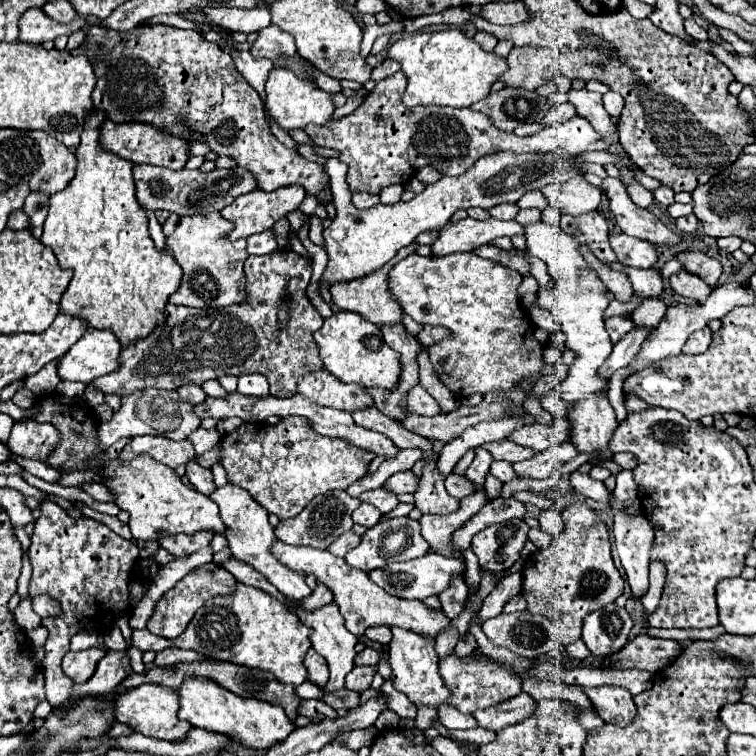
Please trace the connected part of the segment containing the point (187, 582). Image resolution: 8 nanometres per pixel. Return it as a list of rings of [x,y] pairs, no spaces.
[[[204,564],[200,568],[194,568],[190,574],[186,574],[166,596],[162,596],[154,608],[154,614],[148,622],[148,630],[162,638],[176,638],[186,630],[190,620],[194,618],[196,610],[206,604],[206,600],[216,596],[226,596],[236,590],[236,578],[224,570],[218,564]]]

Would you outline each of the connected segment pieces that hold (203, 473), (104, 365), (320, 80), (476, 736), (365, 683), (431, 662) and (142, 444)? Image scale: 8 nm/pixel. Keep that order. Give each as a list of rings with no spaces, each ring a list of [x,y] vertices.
[[[196,458],[186,464],[186,476],[192,482],[192,486],[202,494],[210,494],[216,488],[214,482],[212,482],[212,470],[204,468],[204,466],[198,466]]]
[[[88,330],[60,360],[56,366],[56,374],[62,380],[72,380],[72,382],[84,382],[90,384],[94,378],[104,376],[112,370],[118,368],[118,354],[122,346],[118,338],[110,330]]]
[[[316,72],[316,86],[320,90],[324,90],[324,92],[340,92],[342,90],[338,80],[334,80],[334,78],[330,78],[330,76],[322,74],[322,72]]]
[[[472,728],[472,730],[450,730],[450,738],[456,738],[456,740],[468,740],[468,742],[474,742],[478,746],[486,744],[486,742],[492,742],[494,738],[494,732],[488,732],[484,728]]]
[[[356,666],[348,676],[346,676],[346,688],[354,692],[364,692],[372,684],[372,674],[374,668],[370,666]]]
[[[392,628],[392,634],[394,638],[388,644],[388,650],[394,688],[398,692],[404,692],[416,706],[438,708],[442,704],[450,704],[450,688],[442,682],[442,676],[438,674],[438,656],[434,652],[434,640],[402,628]]]
[[[136,436],[120,452],[118,460],[120,462],[130,462],[136,456],[142,456],[142,454],[154,458],[156,462],[160,462],[168,468],[176,468],[180,464],[186,464],[190,458],[196,456],[196,452],[194,452],[194,448],[188,440],[174,442],[174,440],[164,438],[164,436]]]

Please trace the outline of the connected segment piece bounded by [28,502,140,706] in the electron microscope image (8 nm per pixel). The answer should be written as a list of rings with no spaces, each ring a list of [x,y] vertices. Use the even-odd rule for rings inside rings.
[[[42,502],[40,504],[40,518],[34,522],[32,546],[28,550],[28,558],[32,562],[30,596],[48,594],[62,604],[62,616],[42,620],[42,626],[46,626],[50,632],[50,636],[44,644],[46,658],[44,658],[42,668],[44,668],[44,676],[46,676],[46,700],[52,706],[66,702],[66,698],[70,696],[72,680],[68,676],[64,676],[64,672],[60,668],[62,656],[70,650],[70,638],[76,632],[80,632],[82,628],[94,628],[94,630],[102,632],[102,628],[108,628],[110,624],[114,624],[118,614],[129,609],[129,585],[135,578],[132,570],[138,561],[139,552],[136,543],[120,538],[102,522],[96,522],[90,518],[72,518],[56,502]]]

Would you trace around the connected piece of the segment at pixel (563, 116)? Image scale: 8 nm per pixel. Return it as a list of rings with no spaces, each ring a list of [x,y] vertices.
[[[570,102],[560,104],[560,106],[554,106],[554,108],[546,114],[546,118],[542,118],[540,126],[552,126],[552,124],[558,124],[558,122],[566,122],[566,120],[572,118],[574,114],[576,114],[576,110],[574,110],[574,106],[572,106]]]

